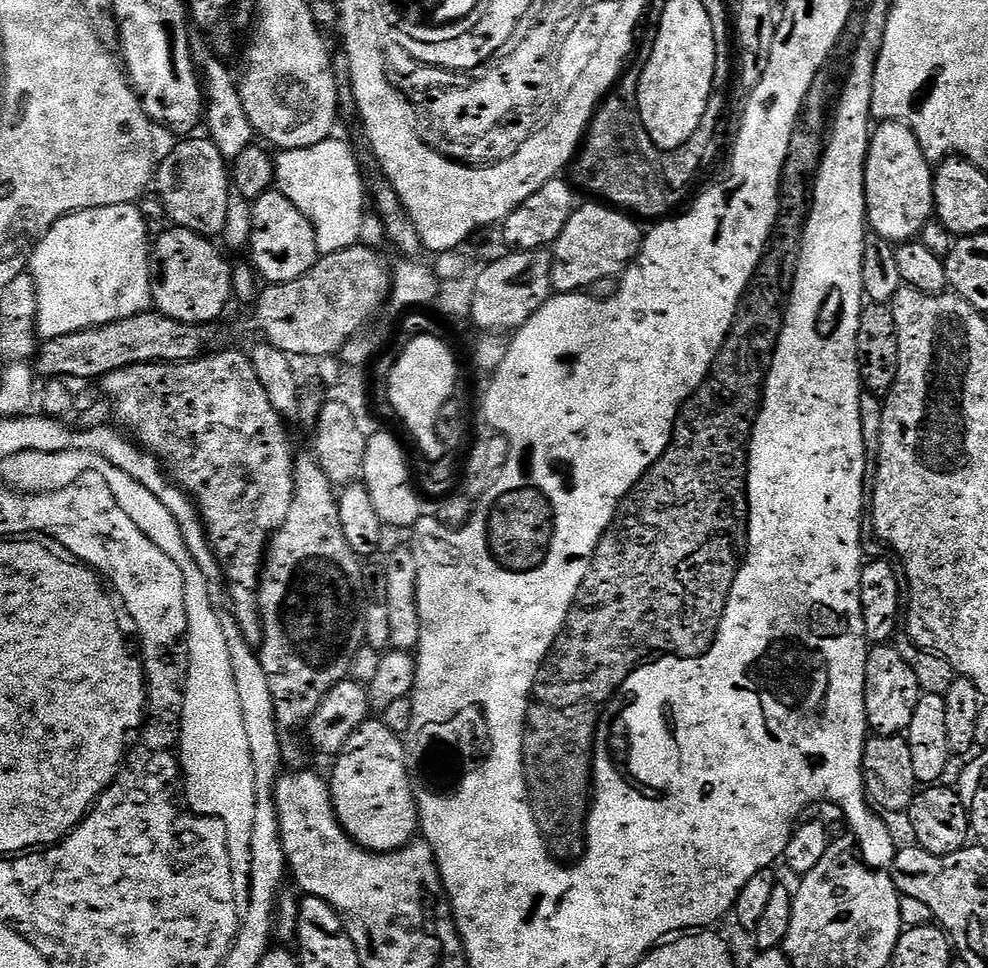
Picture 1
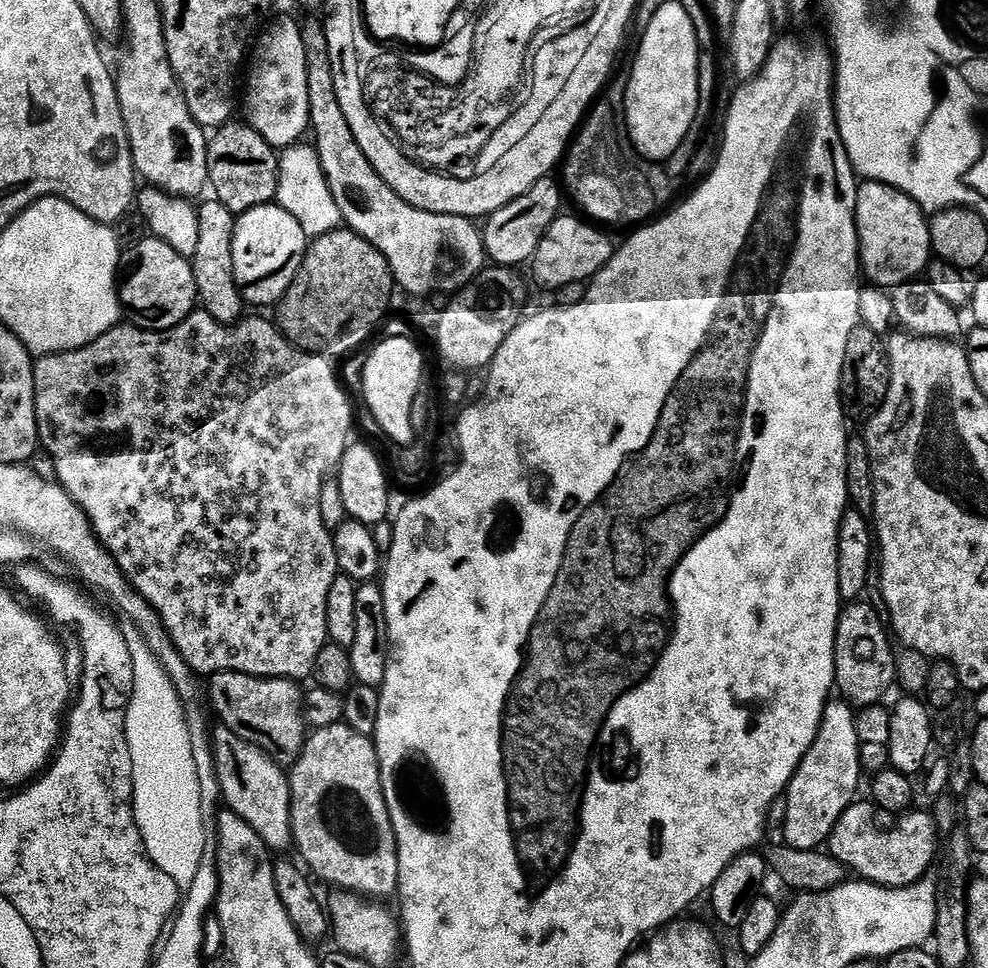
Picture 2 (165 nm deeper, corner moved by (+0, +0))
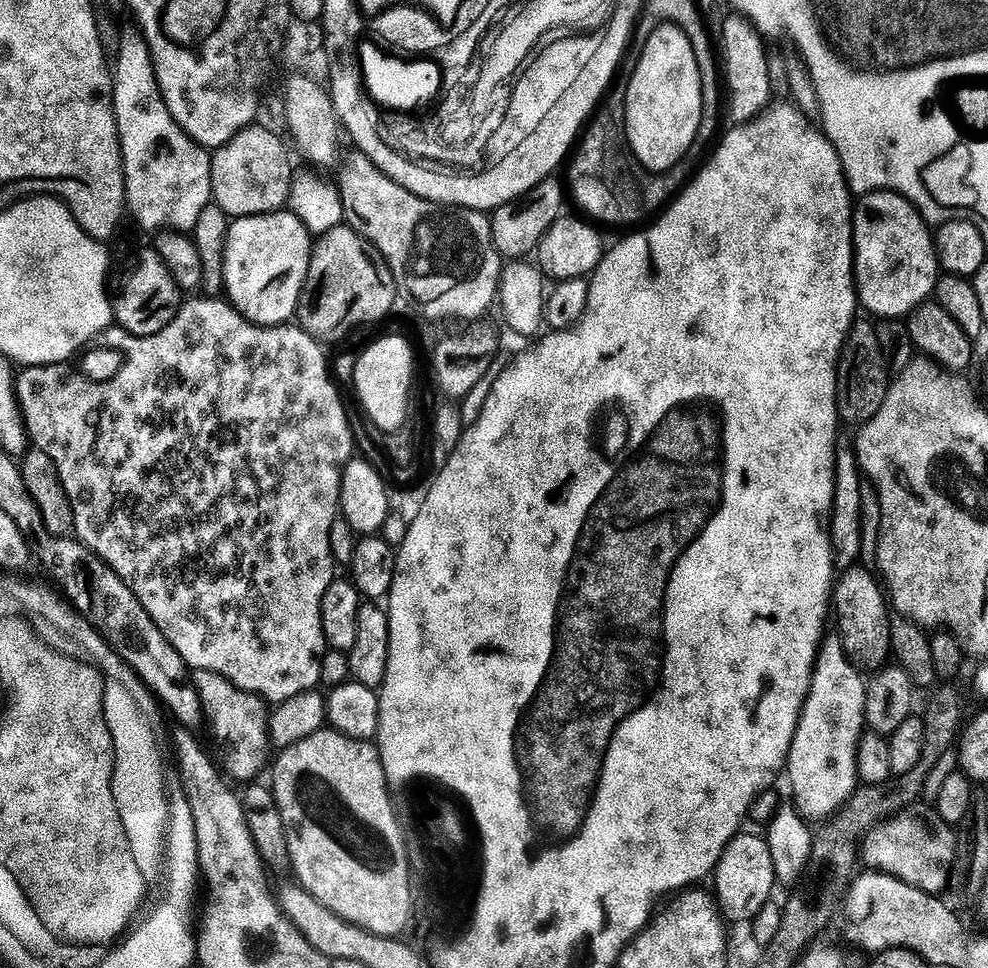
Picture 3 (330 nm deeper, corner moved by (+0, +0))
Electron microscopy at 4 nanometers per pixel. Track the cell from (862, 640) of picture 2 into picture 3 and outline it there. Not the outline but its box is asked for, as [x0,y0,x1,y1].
[834,566,894,670]

